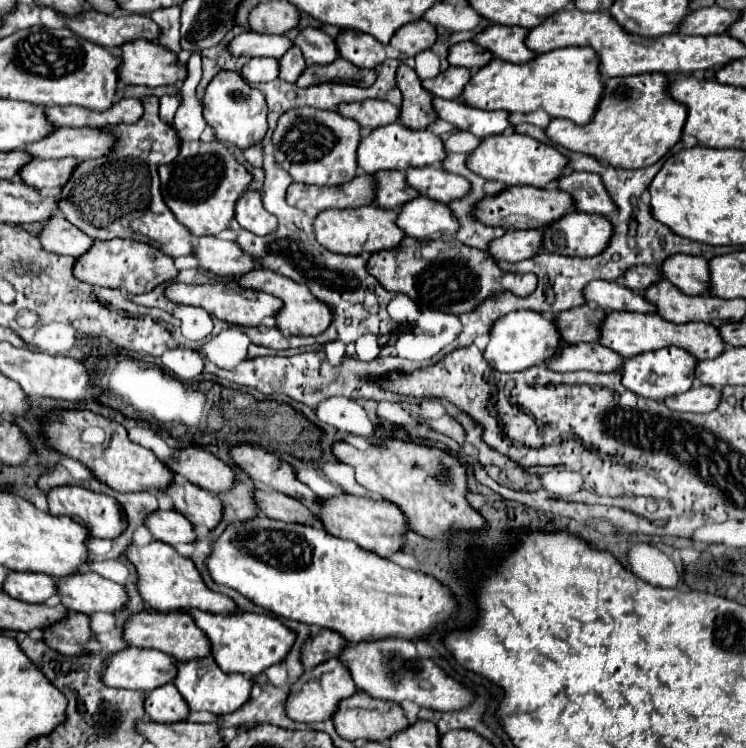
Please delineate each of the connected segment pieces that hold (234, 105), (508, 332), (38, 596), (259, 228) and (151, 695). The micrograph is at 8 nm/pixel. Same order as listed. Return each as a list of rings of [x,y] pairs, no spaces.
[[[220,71],[206,87],[202,103],[204,103],[204,119],[210,127],[216,129],[218,141],[230,141],[244,151],[252,145],[258,145],[264,139],[268,131],[266,99],[258,89],[252,89],[240,75],[232,71]]]
[[[516,311],[504,315],[494,323],[494,327],[490,329],[490,343],[484,355],[492,369],[512,373],[512,371],[524,371],[538,363],[546,363],[546,359],[556,355],[560,343],[562,337],[556,329],[554,319],[546,319],[542,317],[542,313],[536,311]]]
[[[10,571],[4,579],[2,591],[14,599],[26,603],[42,603],[56,593],[56,583],[50,575],[38,573],[14,573]]]
[[[246,191],[240,197],[236,203],[236,221],[254,235],[268,235],[278,227],[276,217],[264,209],[258,191]]]
[[[166,683],[166,687],[156,687],[144,695],[144,711],[156,723],[176,723],[184,721],[188,705],[176,687]]]

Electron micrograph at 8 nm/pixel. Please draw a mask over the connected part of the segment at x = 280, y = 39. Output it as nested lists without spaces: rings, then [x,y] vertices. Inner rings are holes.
[[[244,31],[230,43],[230,53],[236,57],[274,57],[280,59],[294,43],[286,35],[260,35]]]

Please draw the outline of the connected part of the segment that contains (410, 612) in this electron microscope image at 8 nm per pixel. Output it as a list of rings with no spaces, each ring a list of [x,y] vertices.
[[[260,515],[230,523],[226,531],[212,541],[212,553],[206,565],[214,583],[236,589],[278,617],[332,629],[350,643],[386,637],[420,639],[454,611],[452,593],[430,575],[404,569],[386,557],[362,551],[362,547],[356,543],[332,537],[320,527],[282,523],[278,519]]]

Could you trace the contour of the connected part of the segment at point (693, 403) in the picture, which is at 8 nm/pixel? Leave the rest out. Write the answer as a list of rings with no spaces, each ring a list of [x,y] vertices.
[[[698,385],[682,395],[664,399],[666,407],[674,411],[690,411],[690,413],[710,413],[714,411],[714,407],[720,405],[720,401],[722,401],[722,391],[706,385]]]

